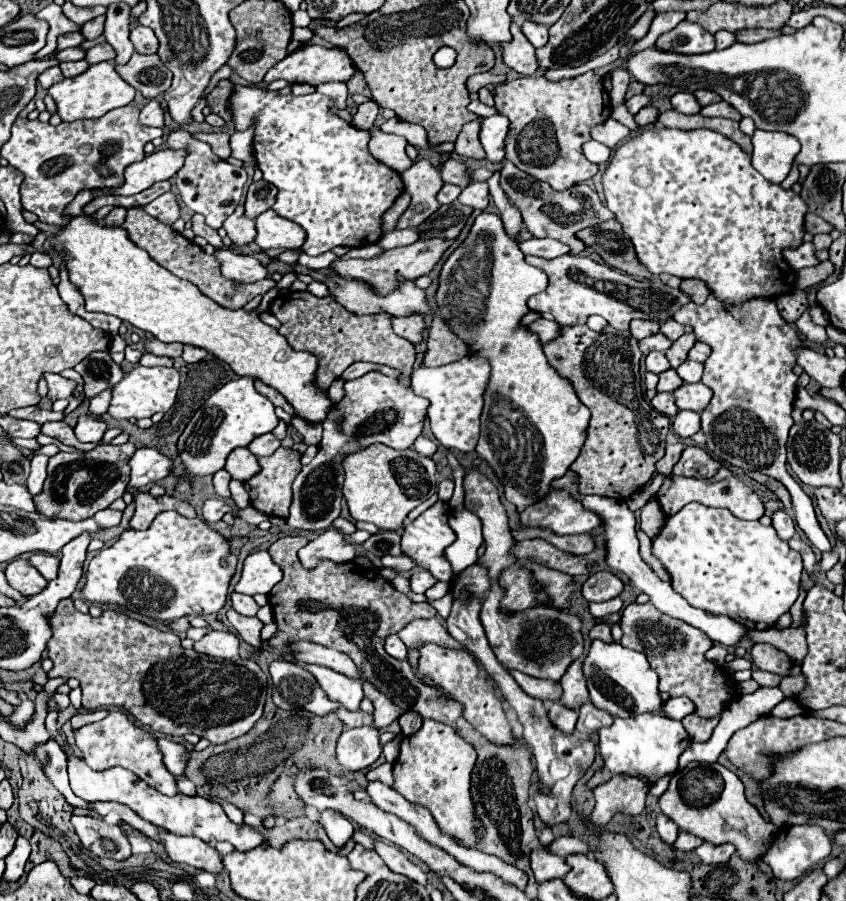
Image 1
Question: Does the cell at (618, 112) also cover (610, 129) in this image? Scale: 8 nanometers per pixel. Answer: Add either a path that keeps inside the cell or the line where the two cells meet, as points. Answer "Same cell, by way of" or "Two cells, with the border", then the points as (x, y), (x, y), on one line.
Two cells, with the border (611, 117), (614, 120), (621, 122), (624, 126), (626, 126), (626, 128), (628, 128), (631, 133)

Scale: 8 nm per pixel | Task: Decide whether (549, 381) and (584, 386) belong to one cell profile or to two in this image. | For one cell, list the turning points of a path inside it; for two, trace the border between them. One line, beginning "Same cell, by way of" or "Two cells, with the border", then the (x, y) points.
Two cells, with the border (542, 345), (549, 364), (558, 372), (559, 376), (565, 377), (571, 383), (572, 389), (579, 397), (579, 400), (590, 410), (590, 420), (585, 441)

